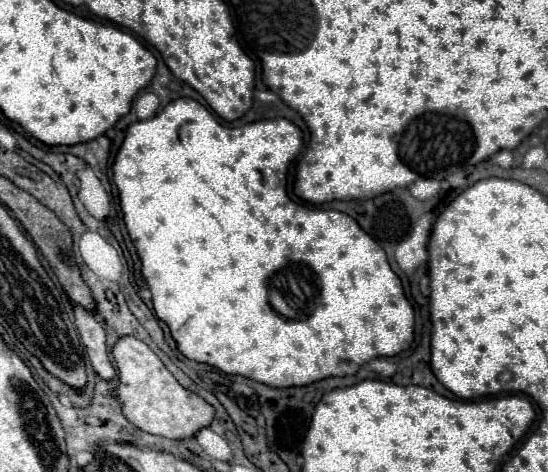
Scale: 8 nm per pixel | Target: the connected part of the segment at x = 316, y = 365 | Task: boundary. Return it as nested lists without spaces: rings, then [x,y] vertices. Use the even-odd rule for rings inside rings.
[[[176,99],[164,107],[162,113],[146,121],[136,121],[128,127],[122,147],[112,165],[114,183],[118,187],[120,207],[130,239],[142,261],[142,277],[152,293],[154,313],[170,329],[170,335],[178,351],[196,361],[220,369],[228,375],[242,375],[252,381],[270,387],[304,387],[326,377],[356,375],[356,371],[374,357],[394,357],[412,343],[414,311],[404,297],[398,275],[390,269],[380,245],[360,231],[360,225],[340,211],[314,211],[296,205],[286,195],[286,173],[288,167],[298,158],[303,148],[300,129],[288,119],[265,119],[248,123],[244,127],[222,127],[212,113],[194,99]]]

